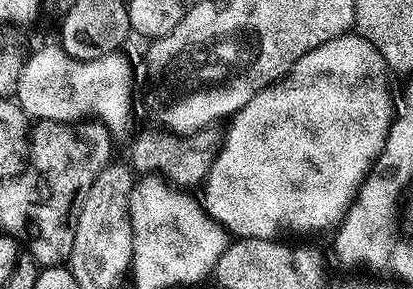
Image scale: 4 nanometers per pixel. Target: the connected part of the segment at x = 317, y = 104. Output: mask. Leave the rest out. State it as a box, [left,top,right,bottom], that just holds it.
[204,35,396,241]

